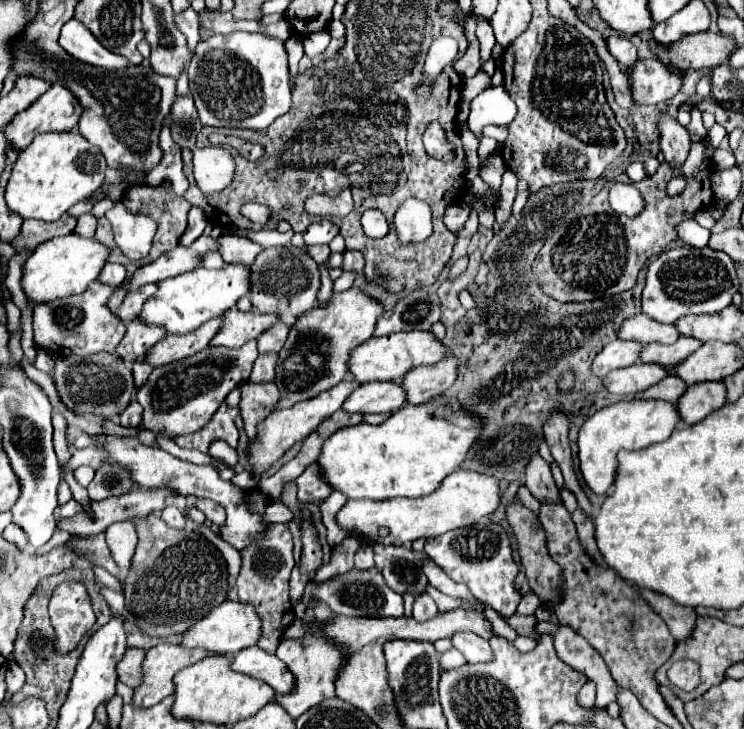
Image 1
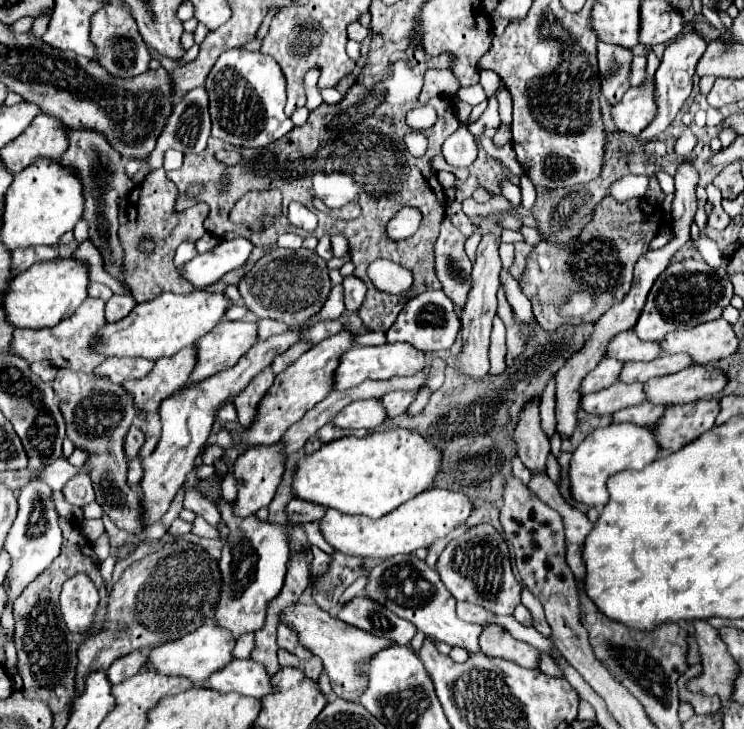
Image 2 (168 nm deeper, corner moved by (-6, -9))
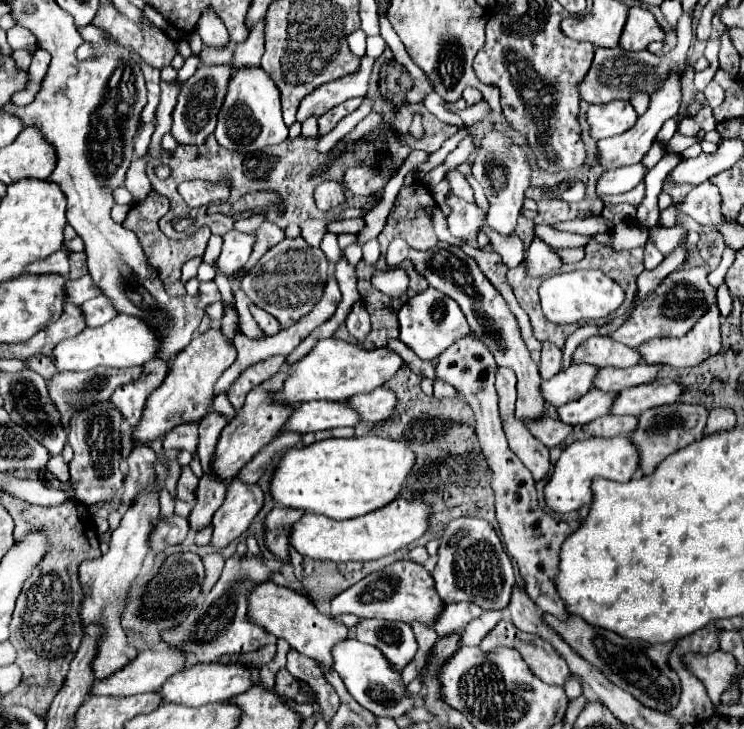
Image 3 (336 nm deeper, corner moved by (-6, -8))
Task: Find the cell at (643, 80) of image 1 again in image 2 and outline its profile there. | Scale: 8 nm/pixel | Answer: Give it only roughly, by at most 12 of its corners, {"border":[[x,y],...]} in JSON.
{"border":[[647,55],[647,85],[611,107],[619,131],[639,135],[657,113],[657,55]]}

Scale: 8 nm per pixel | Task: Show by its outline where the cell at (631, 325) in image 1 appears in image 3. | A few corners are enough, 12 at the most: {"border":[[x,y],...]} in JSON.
{"border":[[609,336],[585,340],[573,362],[635,366],[641,354]]}

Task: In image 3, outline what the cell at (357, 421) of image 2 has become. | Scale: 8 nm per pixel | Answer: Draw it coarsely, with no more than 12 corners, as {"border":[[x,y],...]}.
{"border":[[311,400],[295,408],[285,430],[357,426],[347,402]]}

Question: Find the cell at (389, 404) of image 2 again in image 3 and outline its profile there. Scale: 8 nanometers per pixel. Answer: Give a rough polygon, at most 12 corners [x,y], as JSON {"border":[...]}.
{"border":[[379,390],[349,398],[363,422],[381,422],[393,416],[397,396]]}

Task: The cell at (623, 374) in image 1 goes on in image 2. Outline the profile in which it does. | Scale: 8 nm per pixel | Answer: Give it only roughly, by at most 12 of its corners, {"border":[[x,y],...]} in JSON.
{"border":[[613,383],[581,397],[591,415],[611,415],[645,401],[643,383]]}

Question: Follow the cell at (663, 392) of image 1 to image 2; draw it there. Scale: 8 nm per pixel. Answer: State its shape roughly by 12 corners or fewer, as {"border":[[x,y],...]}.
{"border":[[643,401],[613,413],[611,423],[653,427],[663,405]]}

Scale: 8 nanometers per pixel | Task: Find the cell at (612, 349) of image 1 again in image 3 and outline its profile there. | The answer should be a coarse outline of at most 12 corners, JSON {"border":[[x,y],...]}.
{"border":[[571,364],[541,384],[543,398],[563,406],[593,388],[601,368]]}

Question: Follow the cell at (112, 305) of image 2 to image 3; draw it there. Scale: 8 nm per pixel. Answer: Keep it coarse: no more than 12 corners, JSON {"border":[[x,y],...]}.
{"border":[[105,296],[87,300],[89,328],[103,326],[119,314]]}

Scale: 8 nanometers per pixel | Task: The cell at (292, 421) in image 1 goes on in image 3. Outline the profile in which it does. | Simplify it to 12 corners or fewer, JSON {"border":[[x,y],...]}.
{"border":[[229,482],[213,514],[217,548],[239,538],[263,508],[259,484]]}

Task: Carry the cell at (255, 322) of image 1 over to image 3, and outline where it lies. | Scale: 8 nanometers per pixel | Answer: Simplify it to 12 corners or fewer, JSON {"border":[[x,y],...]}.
{"border":[[221,328],[195,336],[147,398],[135,428],[151,442],[203,418],[237,358]]}

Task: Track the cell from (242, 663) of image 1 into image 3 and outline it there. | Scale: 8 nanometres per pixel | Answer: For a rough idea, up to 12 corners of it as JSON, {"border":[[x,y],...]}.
{"border":[[195,664],[169,678],[163,702],[205,706],[253,686],[241,664]]}

